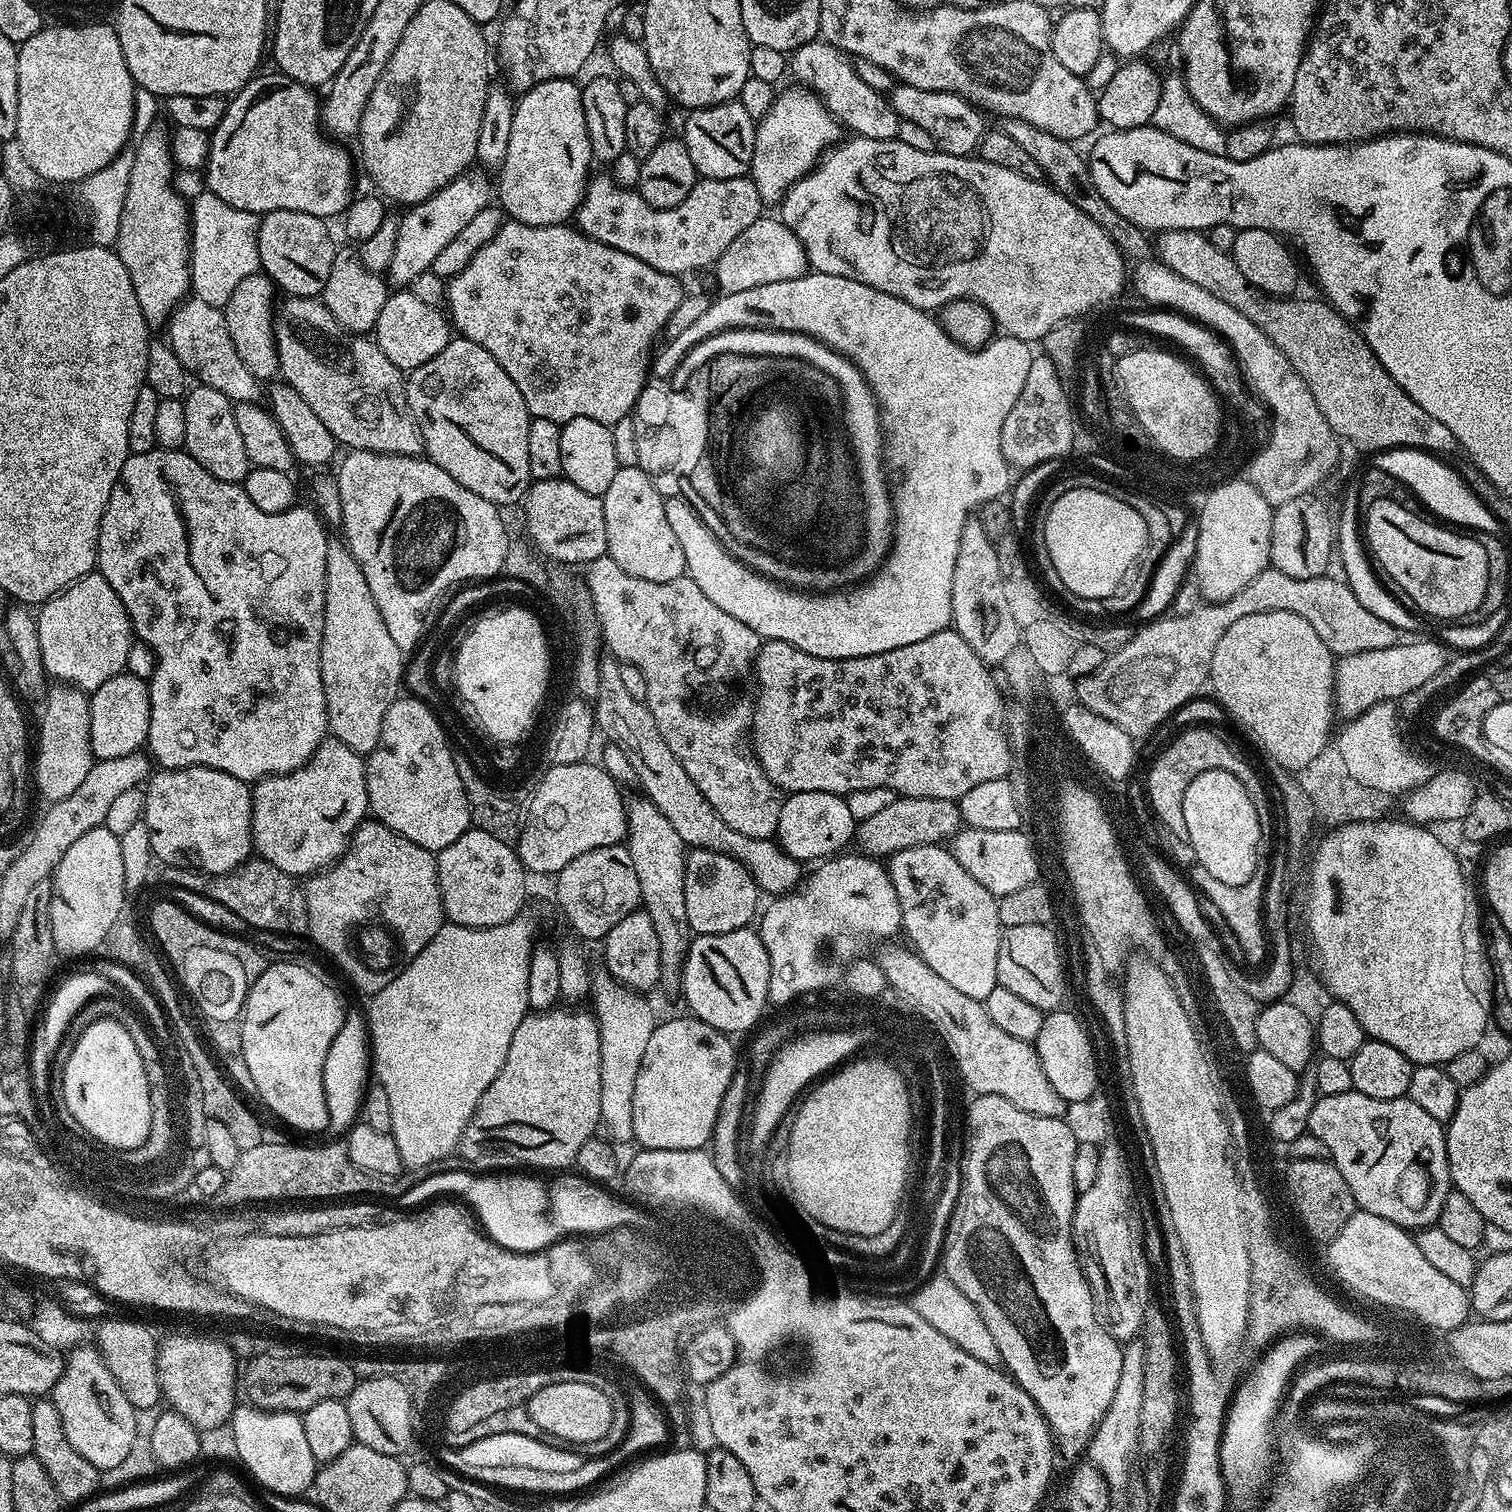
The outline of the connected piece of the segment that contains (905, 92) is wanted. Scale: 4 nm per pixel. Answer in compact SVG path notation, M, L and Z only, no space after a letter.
M899 83L890 93L890 103L900 118L922 126L922 130L930 133L930 138L934 138L941 152L948 152L952 156L972 156L984 138L986 125L981 109L954 92L927 92L918 90L918 86Z

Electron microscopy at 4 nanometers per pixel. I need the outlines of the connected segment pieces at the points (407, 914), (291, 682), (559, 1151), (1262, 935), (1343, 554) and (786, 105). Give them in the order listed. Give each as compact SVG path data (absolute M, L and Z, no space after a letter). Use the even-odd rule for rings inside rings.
M375 818L365 819L356 827L348 848L331 868L307 877L306 903L307 935L311 943L316 943L348 975L349 982L358 991L367 994L378 993L390 986L394 977L446 923L433 852L410 842L410 838L402 838Z
M151 448L146 454L131 454L122 466L122 474L112 491L112 502L106 506L100 527L100 554L98 571L116 584L118 598L126 606L132 620L135 639L150 646L156 655L156 669L148 681L150 694L150 730L146 752L161 769L206 766L222 770L245 782L264 780L268 776L284 776L302 767L318 750L318 746L329 735L326 714L326 694L322 686L320 669L320 647L322 626L326 610L326 550L330 539L325 521L311 507L293 506L285 512L263 512L250 502L246 490L240 484L222 482L214 478L194 458L183 450ZM160 544L172 544L176 552L188 544L188 560L200 579L200 584L171 584L168 580L156 580L160 576L160 560L156 551Z
M557 1006L549 1008L547 1012L533 1012L529 1011L528 1015L522 1018L522 1022L518 1022L518 1030L514 1030L514 1038L510 1038L510 1050L506 1054L506 1062L502 1066L502 1070L498 1070L498 1078L494 1078L494 1082L490 1082L490 1086L486 1090L486 1094L482 1094L480 1104L476 1107L476 1112L470 1118L470 1122L466 1126L464 1136L460 1139L460 1146L458 1149L459 1155L464 1155L468 1160L484 1160L488 1156L488 1152L505 1152L512 1160L517 1160L520 1164L529 1164L532 1168L560 1168L556 1170L564 1170L564 1168L575 1161L578 1150L582 1150L582 1142L593 1139L597 1135L596 1127L601 1127L602 1121L600 1118L600 1106L602 1104L602 1050L600 1049L600 1031L598 1030L598 1022L595 1015L587 1007L584 1006Z
M1193 863L1191 867L1190 874L1188 873L1189 881L1202 896L1204 894L1209 902L1219 910L1227 928L1234 935L1243 958L1254 966L1260 963L1263 965L1270 950L1266 928L1264 932L1266 920L1263 915L1263 903L1268 880L1265 867L1258 864L1250 881L1242 883L1241 886L1230 886L1226 882L1219 881L1218 878L1210 875L1210 872L1201 864Z
M1357 479L1350 481L1344 488L1342 496L1342 504L1340 506L1340 514L1336 516L1336 527L1334 534L1336 537L1336 554L1338 557L1338 564L1342 566L1342 576L1354 592L1354 596L1358 599L1366 610L1370 611L1376 618L1381 618L1382 621L1388 622L1401 633L1408 634L1414 632L1422 622L1419 617L1413 615L1409 611L1407 605L1398 599L1388 588L1387 585L1377 578L1376 572L1369 565L1369 560L1366 558L1364 552L1365 543L1362 537L1362 530L1360 527L1360 483Z
M804 86L795 87L789 92L782 93L781 91L775 97L769 112L756 125L756 149L752 155L750 178L758 186L758 194L761 201L764 202L783 200L787 192L792 189L792 185L798 183L803 176L808 175L820 163L826 150L831 149L841 139L842 125L829 112L824 101Z

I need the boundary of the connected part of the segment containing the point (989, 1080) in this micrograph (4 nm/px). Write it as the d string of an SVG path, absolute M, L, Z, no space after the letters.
M903 947L892 948L878 957L880 969L888 979L888 988L896 991L910 1007L916 1008L915 1015L921 1021L940 1024L954 1048L953 1055L960 1060L964 1075L971 1081L973 1091L982 1096L1001 1096L1016 1108L1039 1116L1063 1117L1066 1101L1054 1086L1050 1086L1050 1078L1046 1078L1042 1070L1035 1047L1029 1041L1006 1034L1006 1030L1001 1030L992 1021L981 1001L966 998L966 994L954 990L954 986L950 986L946 978L938 978L938 974L934 974L934 970L930 970L911 947Z

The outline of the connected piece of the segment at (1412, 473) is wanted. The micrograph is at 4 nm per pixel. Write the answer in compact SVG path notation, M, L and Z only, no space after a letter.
M1391 448L1377 453L1372 464L1387 476L1395 478L1397 483L1408 486L1437 519L1458 528L1497 535L1502 528L1500 520L1469 487L1467 479L1440 460L1443 459L1423 449Z

